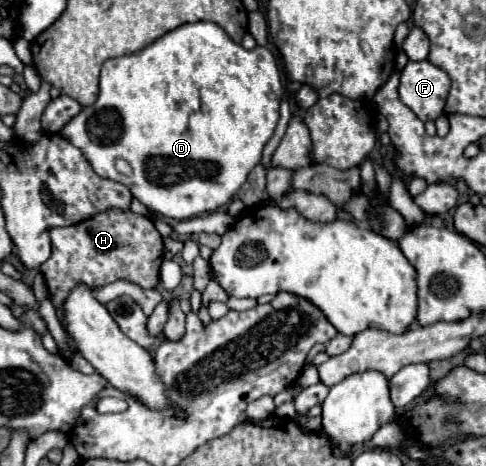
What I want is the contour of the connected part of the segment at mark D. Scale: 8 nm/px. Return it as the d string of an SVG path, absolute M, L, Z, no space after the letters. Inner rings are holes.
M193 22L193 24L183 24L183 26L163 34L161 38L157 38L143 50L137 50L133 54L119 56L119 58L109 58L101 68L97 102L89 108L83 108L77 116L73 116L61 128L59 134L83 152L83 156L87 158L91 168L101 178L109 178L109 180L125 184L131 190L131 194L135 198L139 198L149 210L157 212L163 218L189 220L189 218L201 216L203 212L215 212L219 206L225 206L235 198L237 190L247 180L247 174L261 162L263 146L273 136L273 130L279 120L279 107L283 94L285 94L285 88L281 82L281 71L272 51L267 50L265 46L255 46L253 50L245 50L241 44L233 42L225 34L225 30L221 30L221 26L217 26L213 22Z

